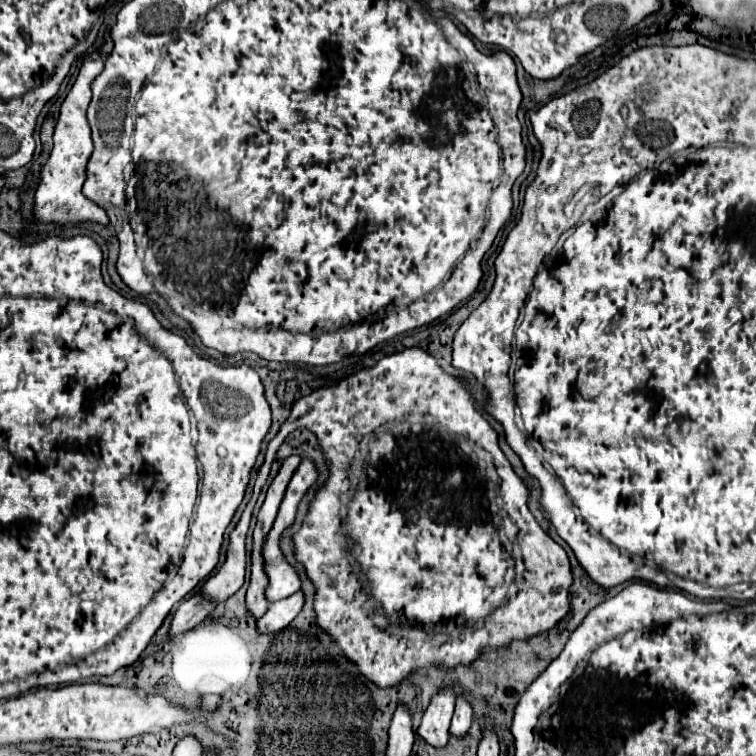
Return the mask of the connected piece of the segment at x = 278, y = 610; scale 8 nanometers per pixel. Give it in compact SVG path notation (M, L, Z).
M296 592L284 600L272 602L268 612L258 620L258 632L262 634L274 634L282 628L286 628L304 608L304 592Z

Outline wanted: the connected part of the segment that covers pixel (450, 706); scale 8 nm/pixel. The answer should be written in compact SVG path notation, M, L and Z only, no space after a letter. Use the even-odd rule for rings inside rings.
M442 688L438 690L422 718L422 724L418 728L418 734L430 744L430 746L444 746L448 742L448 728L454 712L454 698L456 692L452 688Z

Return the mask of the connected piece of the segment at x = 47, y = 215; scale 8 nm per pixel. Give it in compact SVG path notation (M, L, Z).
M84 60L74 86L60 108L60 118L54 130L54 148L48 162L42 168L42 180L36 190L34 216L40 222L58 222L61 226L74 226L76 222L82 220L94 220L104 226L108 224L106 210L82 194L82 184L86 180L86 162L92 154L92 138L90 138L86 108L90 104L90 84L102 70L104 70L103 60Z

